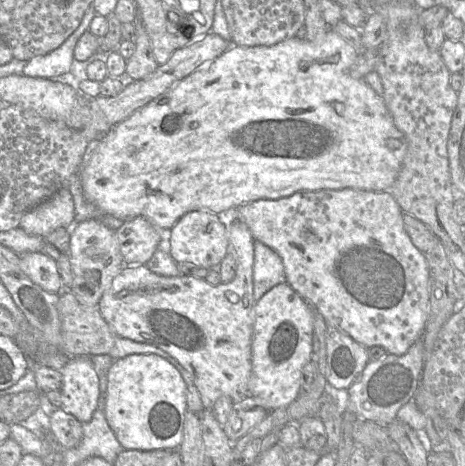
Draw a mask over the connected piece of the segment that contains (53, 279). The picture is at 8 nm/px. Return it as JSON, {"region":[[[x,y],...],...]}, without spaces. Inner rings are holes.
{"region":[[[42,252],[19,254],[22,271],[42,289],[51,293],[61,293],[63,285],[57,262]]]}

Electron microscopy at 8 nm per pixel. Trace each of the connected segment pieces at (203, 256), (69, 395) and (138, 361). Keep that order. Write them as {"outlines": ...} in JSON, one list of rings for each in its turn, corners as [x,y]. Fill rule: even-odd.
{"outlines":[[[[187,212],[169,231],[170,255],[177,263],[193,263],[203,267],[218,267],[228,253],[227,227],[213,212]]],[[[90,356],[72,357],[59,370],[62,374],[61,408],[81,423],[91,420],[98,405],[99,374]]],[[[131,354],[115,360],[106,375],[104,413],[123,449],[178,449],[188,407],[187,385],[177,368],[156,354]]]]}

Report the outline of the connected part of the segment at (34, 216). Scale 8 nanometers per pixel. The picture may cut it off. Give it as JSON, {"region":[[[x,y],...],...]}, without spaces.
{"region":[[[64,187],[27,212],[22,217],[19,227],[27,234],[46,236],[57,228],[72,228],[74,224],[73,196],[69,188]]]}

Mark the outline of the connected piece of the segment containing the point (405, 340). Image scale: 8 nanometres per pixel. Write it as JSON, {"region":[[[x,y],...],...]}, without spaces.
{"region":[[[353,188],[299,191],[278,199],[259,199],[237,208],[237,219],[245,223],[255,241],[260,241],[282,259],[286,282],[318,311],[328,326],[349,335],[366,348],[380,346],[388,354],[403,355],[423,336],[429,315],[429,270],[425,255],[411,242],[403,226],[403,212],[389,191],[370,191]]]}

